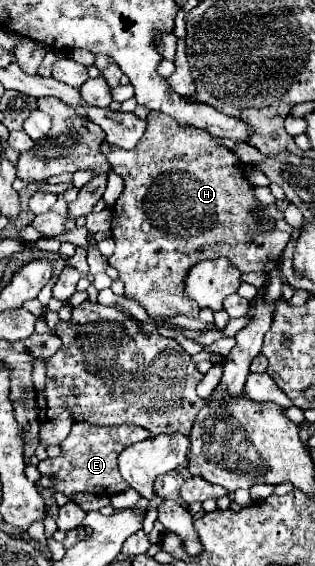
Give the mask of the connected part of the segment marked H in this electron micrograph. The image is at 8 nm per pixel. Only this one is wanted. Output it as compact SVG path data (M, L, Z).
M152 112L146 122L148 128L144 138L140 138L134 150L126 152L116 146L102 144L102 152L112 170L124 180L124 192L116 200L112 212L112 238L116 242L116 250L108 258L108 264L118 270L124 282L124 294L140 302L156 322L176 314L196 318L200 308L190 298L184 298L184 274L188 274L192 264L226 256L234 266L240 266L242 272L248 272L248 268L270 272L276 268L276 262L292 236L292 226L286 224L284 214L271 204L266 205L264 214L272 218L276 228L270 234L257 227L252 210L256 204L254 187L245 176L245 166L236 154L232 154L226 146L220 146L212 134L194 126L178 124L174 118L160 112Z

